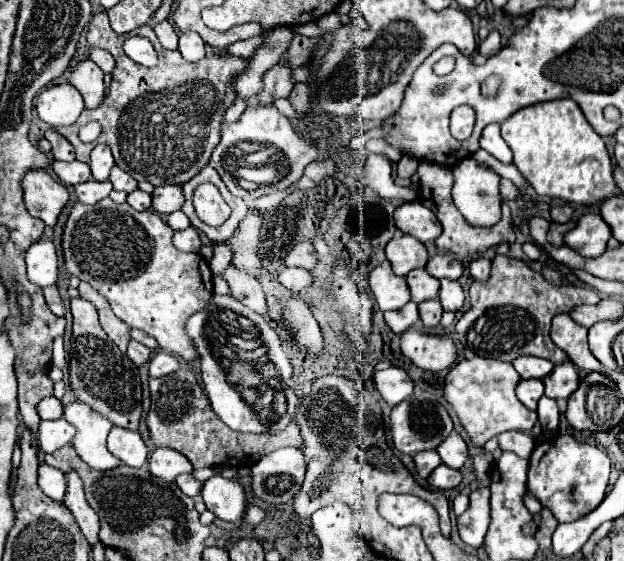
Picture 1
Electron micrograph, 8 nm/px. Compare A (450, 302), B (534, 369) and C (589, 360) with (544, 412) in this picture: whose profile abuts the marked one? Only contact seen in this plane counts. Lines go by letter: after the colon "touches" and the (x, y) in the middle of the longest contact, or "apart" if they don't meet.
A: apart
B: apart
C: apart

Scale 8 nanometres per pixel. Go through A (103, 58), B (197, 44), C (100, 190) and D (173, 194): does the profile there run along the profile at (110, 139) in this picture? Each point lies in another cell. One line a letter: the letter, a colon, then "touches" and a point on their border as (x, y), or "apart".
A: touches (109, 52)
B: touches (186, 60)
C: apart
D: touches (168, 183)

